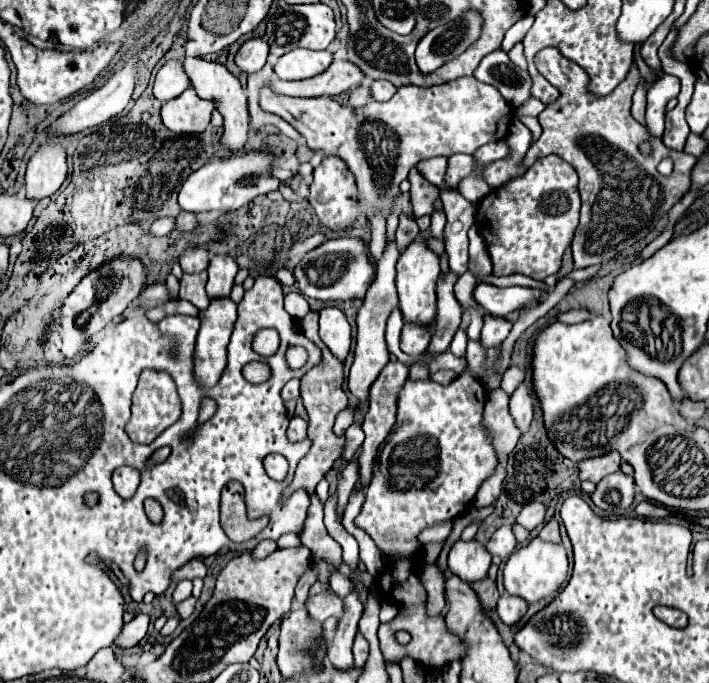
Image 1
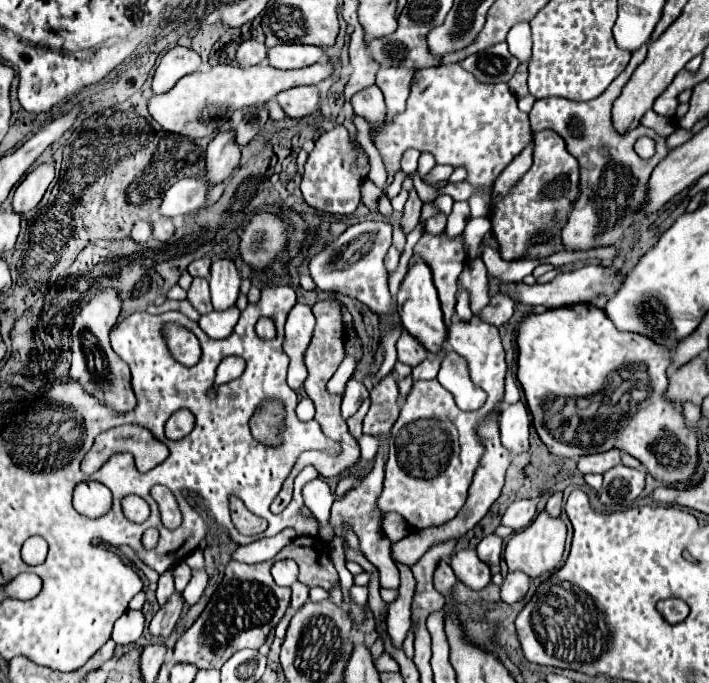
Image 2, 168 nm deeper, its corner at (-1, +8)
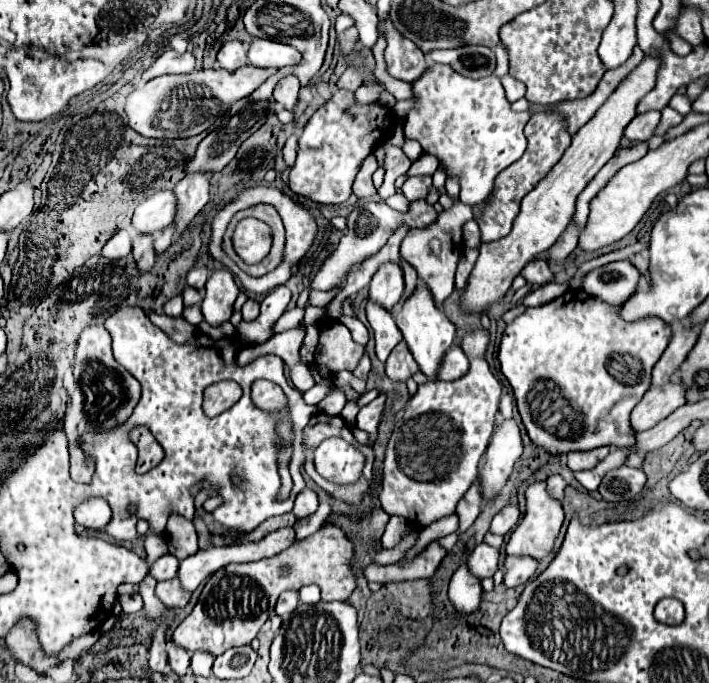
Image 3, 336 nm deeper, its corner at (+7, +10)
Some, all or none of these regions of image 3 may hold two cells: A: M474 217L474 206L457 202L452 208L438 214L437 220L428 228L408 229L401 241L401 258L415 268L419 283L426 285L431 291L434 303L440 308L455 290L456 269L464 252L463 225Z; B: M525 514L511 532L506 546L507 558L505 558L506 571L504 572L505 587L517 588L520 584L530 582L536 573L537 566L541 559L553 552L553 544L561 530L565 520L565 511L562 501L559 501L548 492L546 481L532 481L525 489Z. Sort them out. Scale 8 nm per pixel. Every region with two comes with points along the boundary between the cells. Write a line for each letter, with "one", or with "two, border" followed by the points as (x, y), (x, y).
A: one
B: two, border (507, 555), (525, 554), (532, 556), (538, 562)

